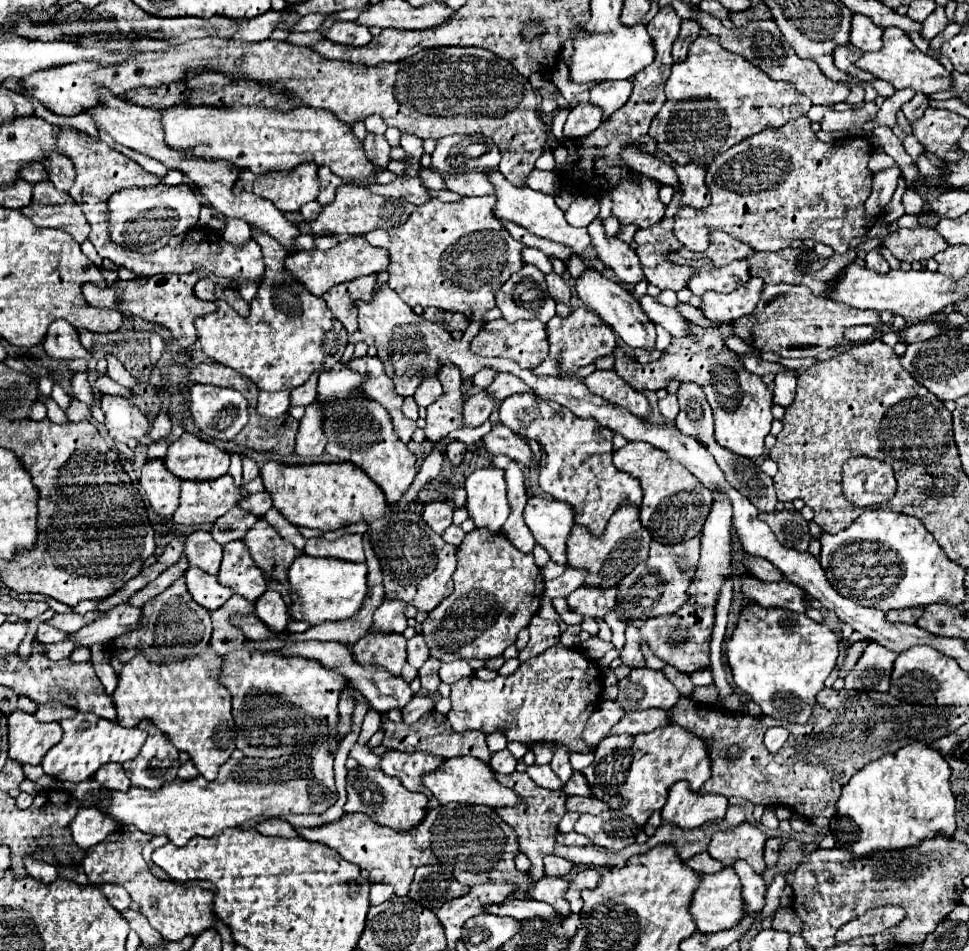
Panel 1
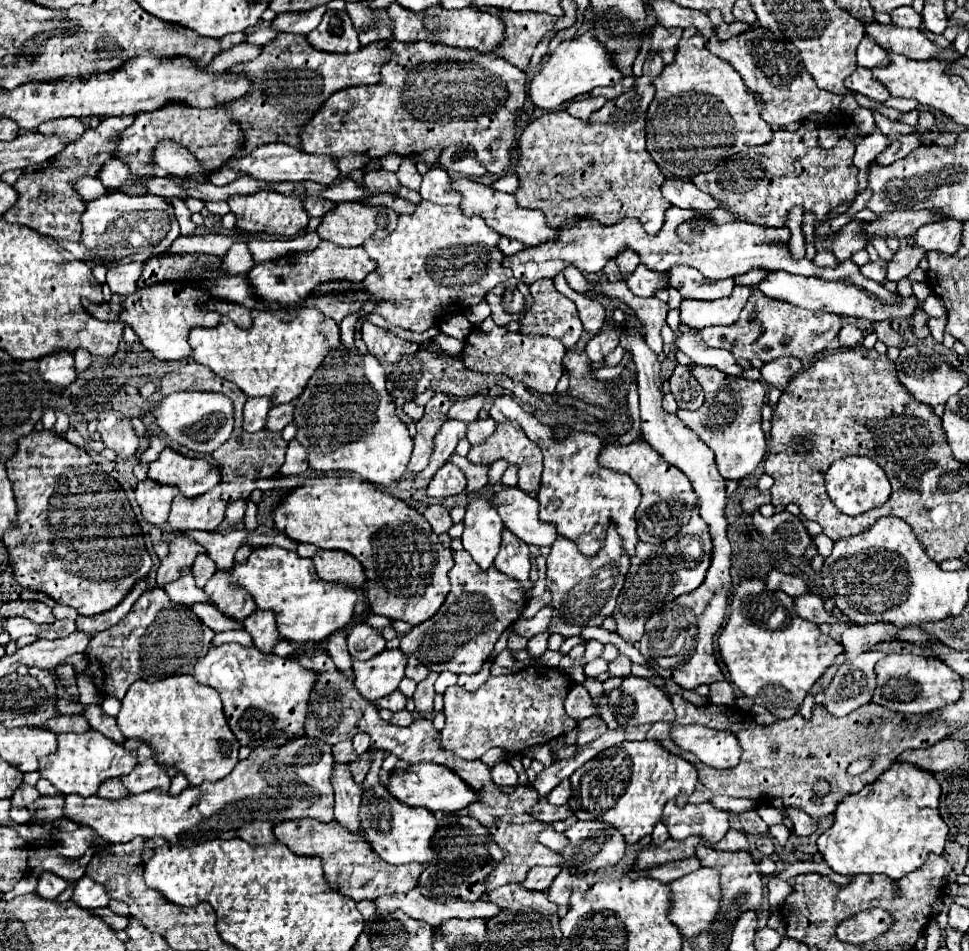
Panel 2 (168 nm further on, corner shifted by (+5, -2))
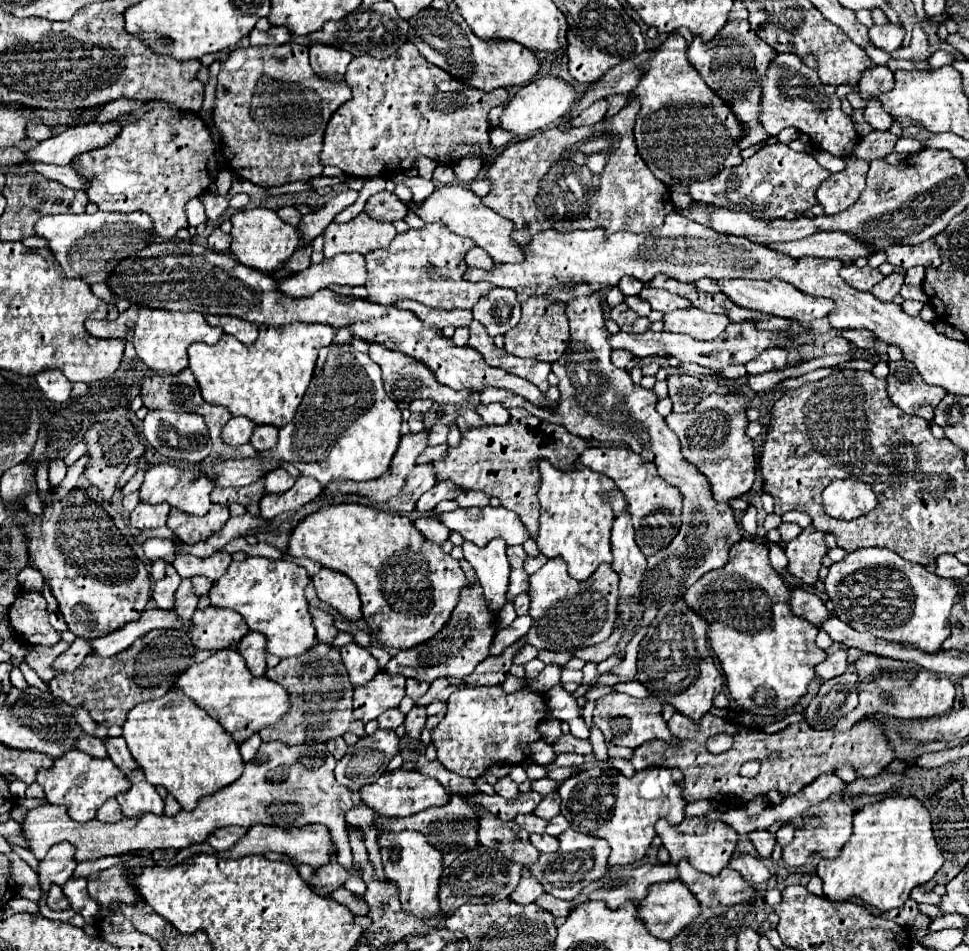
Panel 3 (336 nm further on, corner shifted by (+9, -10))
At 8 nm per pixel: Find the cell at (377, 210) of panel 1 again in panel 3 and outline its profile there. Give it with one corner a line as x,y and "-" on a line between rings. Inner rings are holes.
360,212
346,224
332,222
324,230
324,256
332,258
340,252
360,252
368,254
376,248
386,248
396,236
390,222
376,222
366,212

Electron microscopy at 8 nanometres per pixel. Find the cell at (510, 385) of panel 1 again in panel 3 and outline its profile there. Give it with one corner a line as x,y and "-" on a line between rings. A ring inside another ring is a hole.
436,424
436,426
432,426
432,428
430,428
430,436
428,436
428,444
430,444
430,446
444,444
448,432
450,432
450,426
448,426
448,424

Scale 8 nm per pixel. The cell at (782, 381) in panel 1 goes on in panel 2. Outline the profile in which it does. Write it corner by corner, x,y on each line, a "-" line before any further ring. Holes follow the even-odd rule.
782,356
766,362
760,372
768,384
774,384
778,390
784,390
788,382
802,370
802,362
794,356

